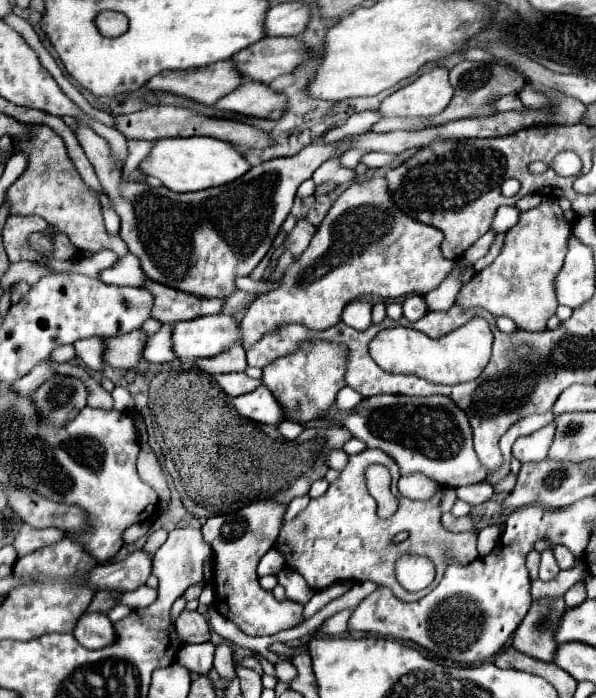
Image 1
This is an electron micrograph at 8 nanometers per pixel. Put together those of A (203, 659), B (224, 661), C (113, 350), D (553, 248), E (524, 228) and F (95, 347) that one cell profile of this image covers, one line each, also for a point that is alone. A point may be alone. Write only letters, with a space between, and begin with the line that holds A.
A
B
C
D E
F

